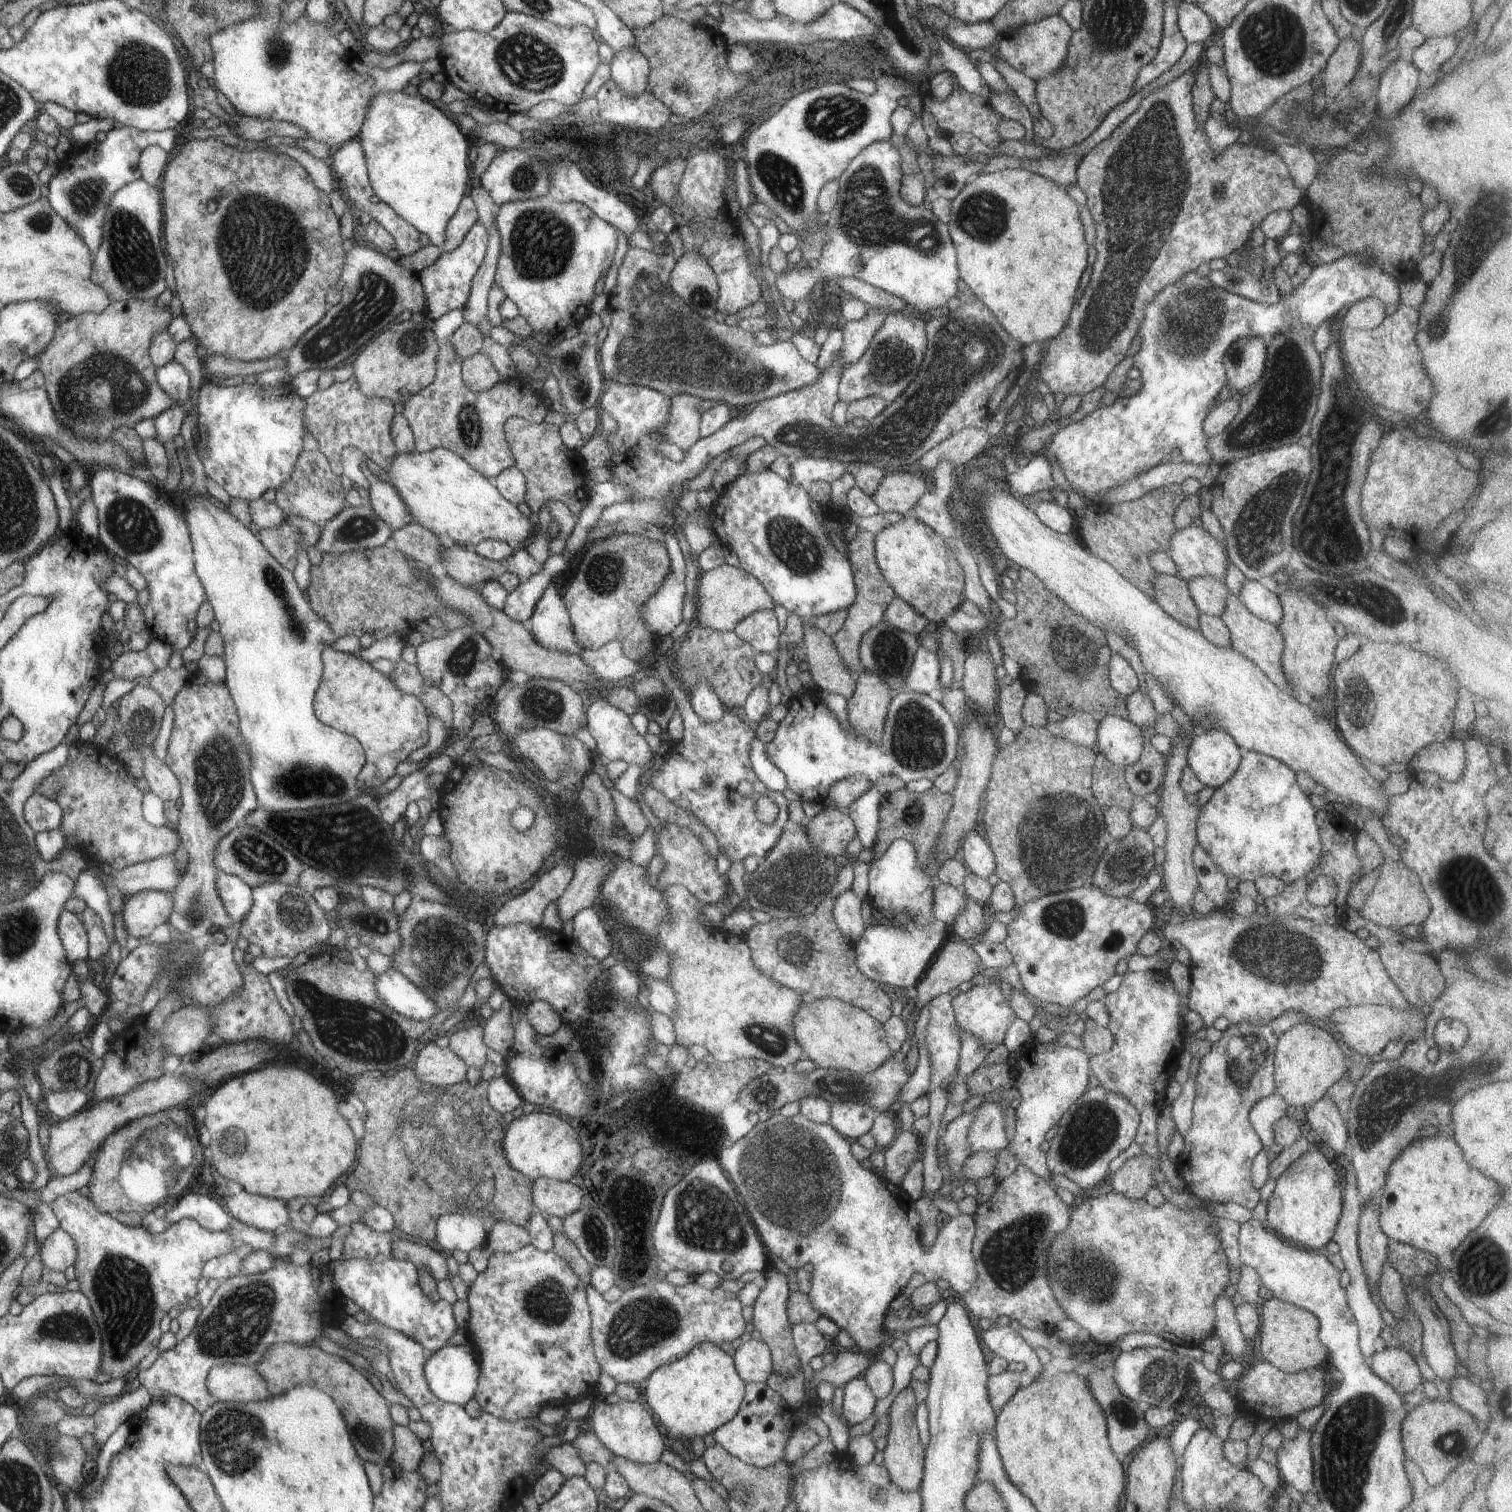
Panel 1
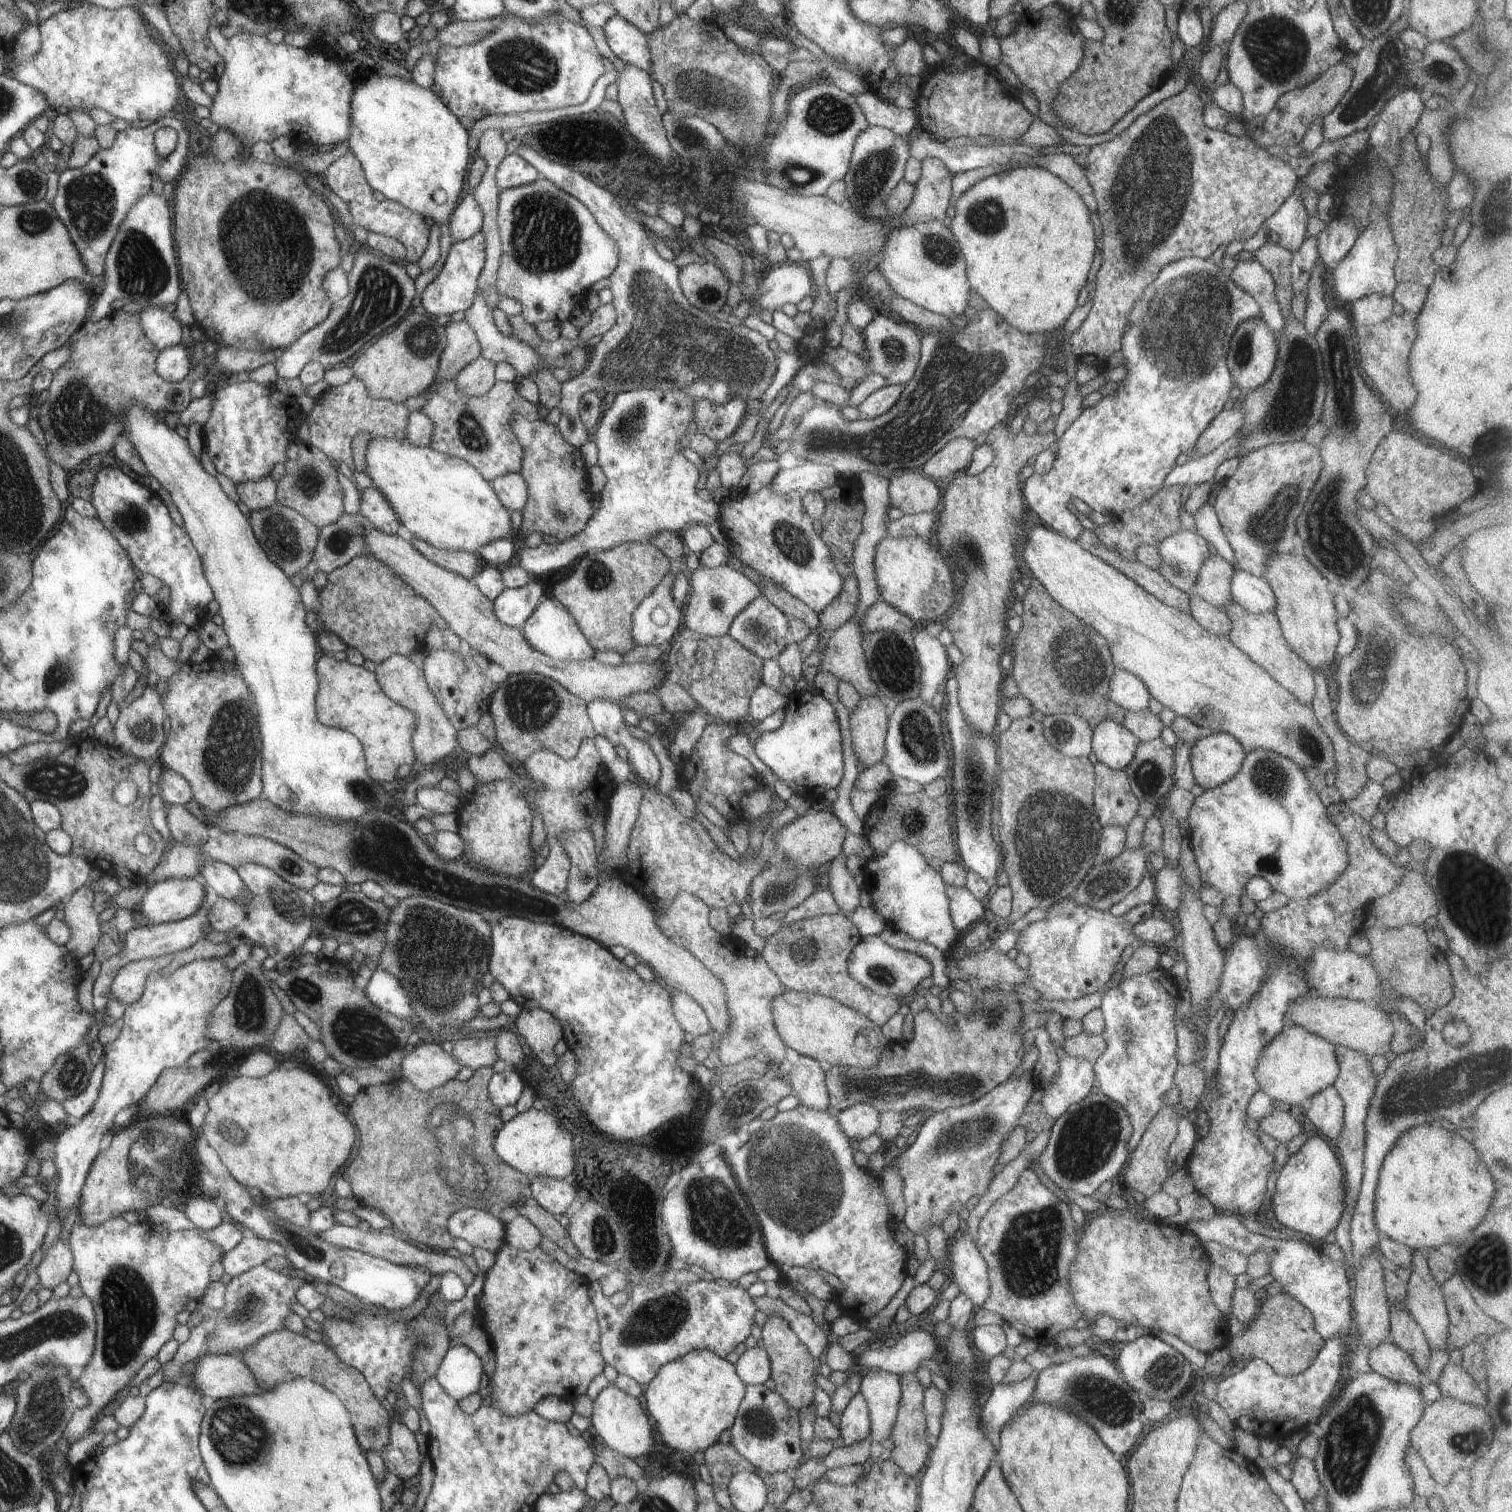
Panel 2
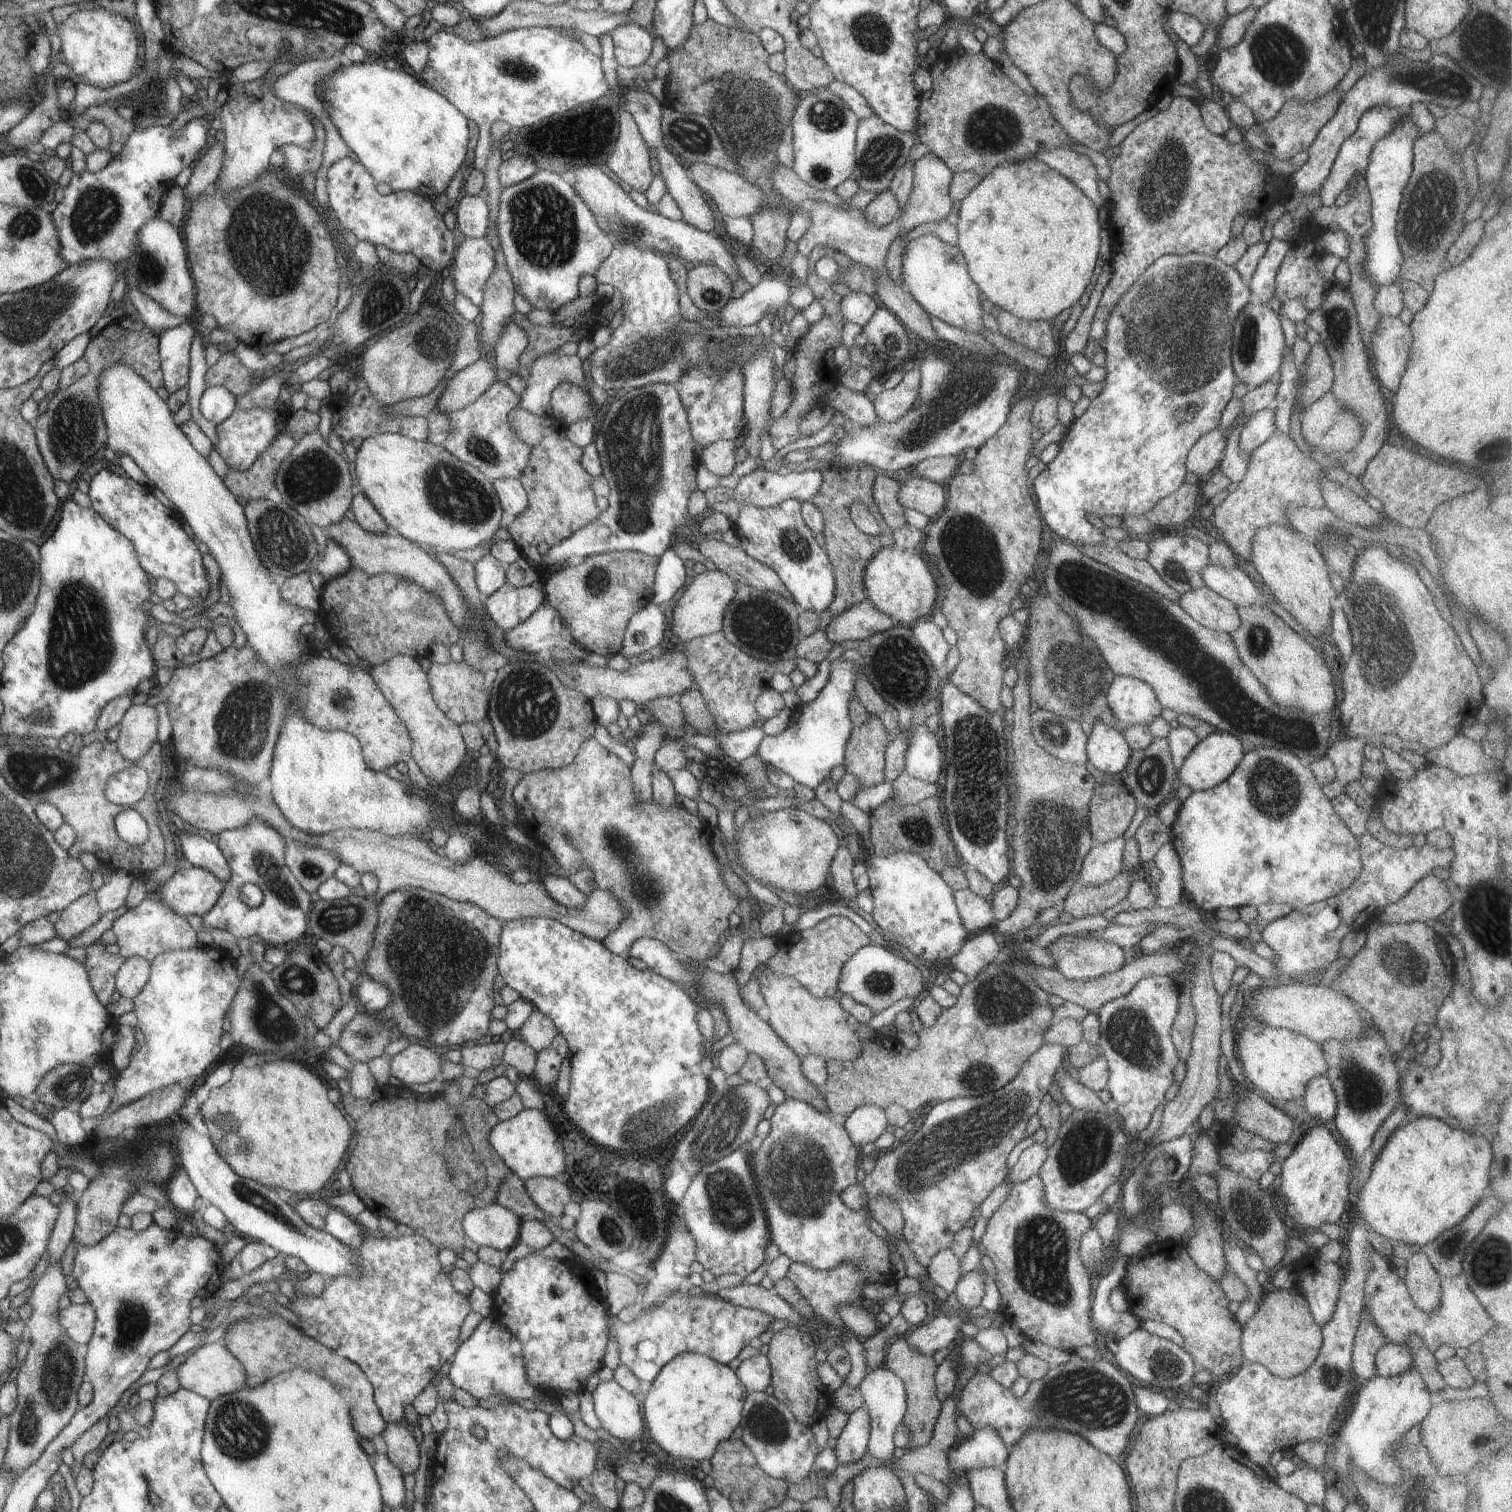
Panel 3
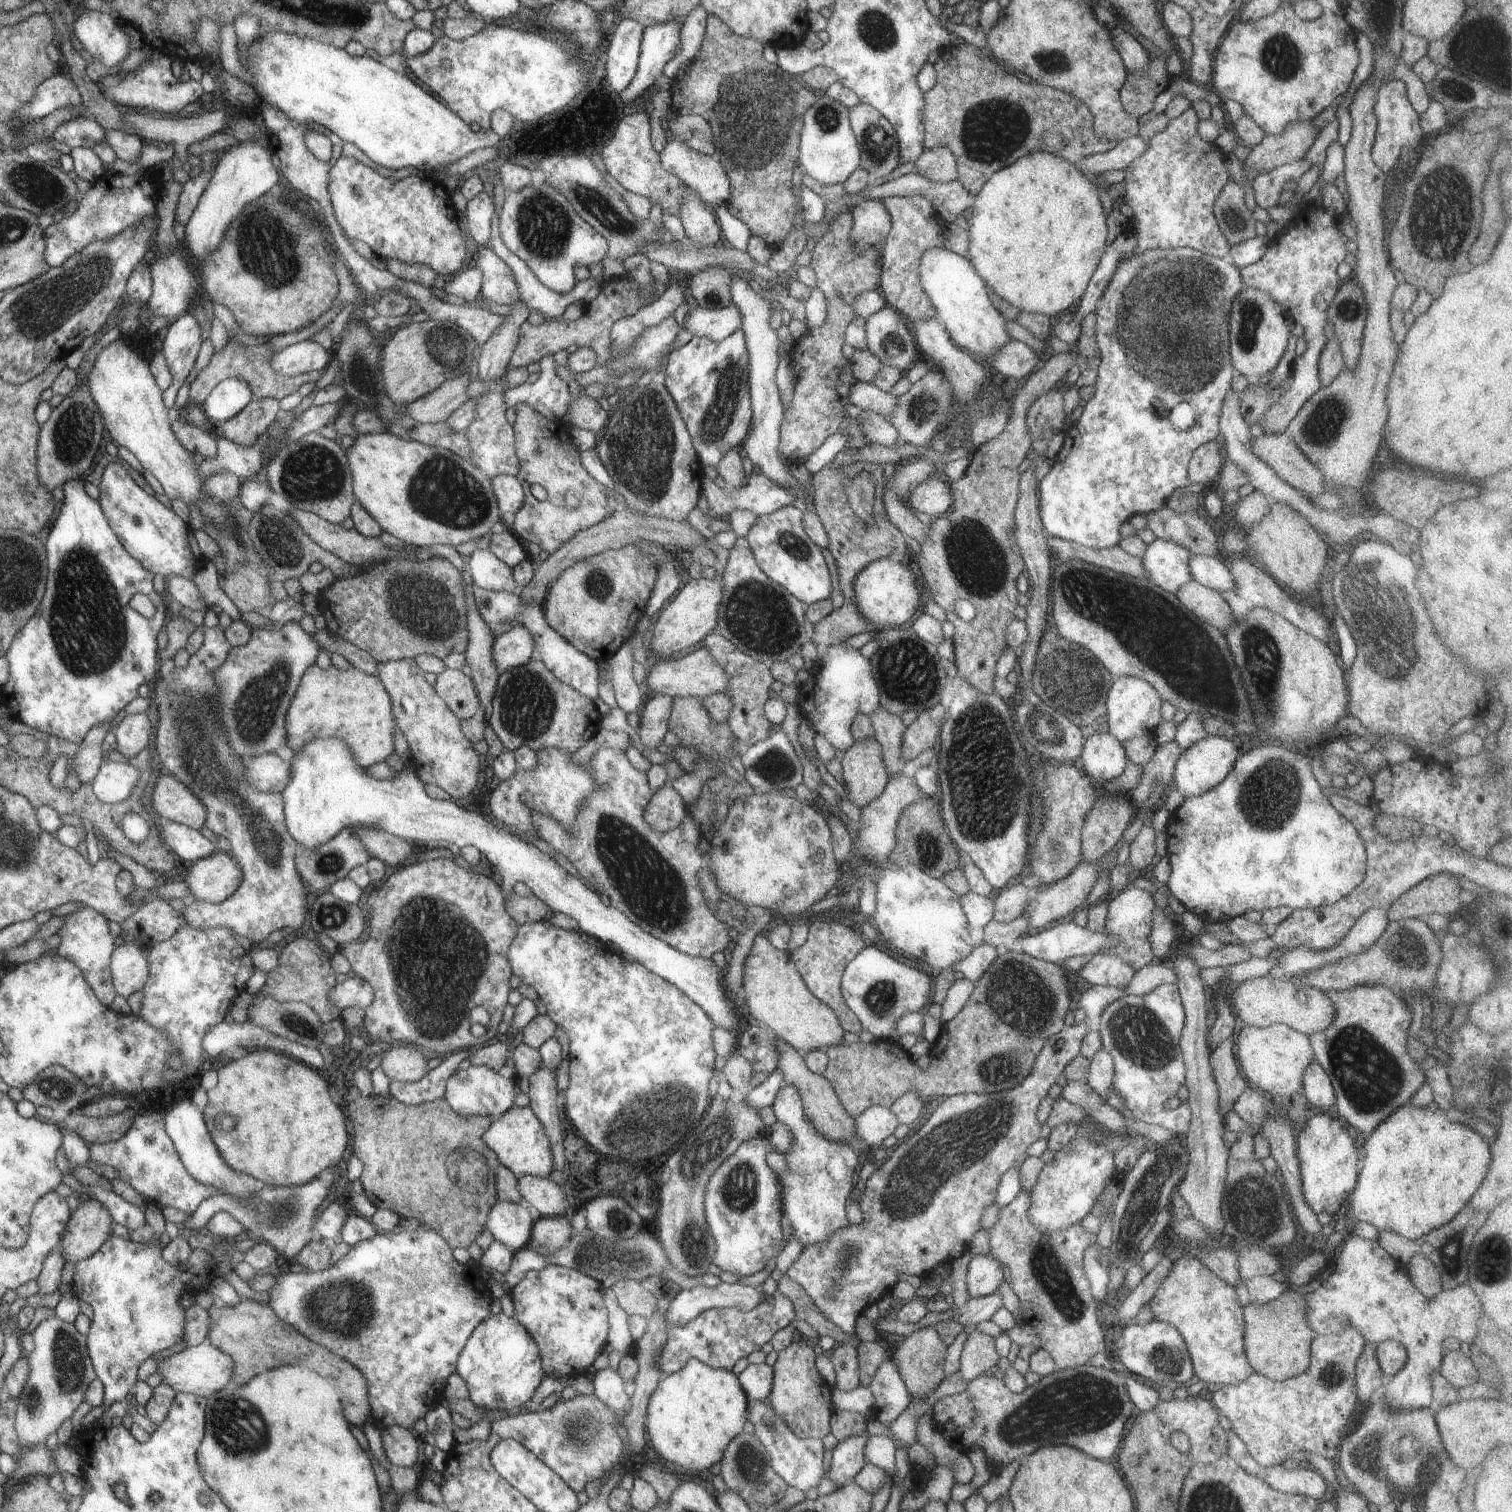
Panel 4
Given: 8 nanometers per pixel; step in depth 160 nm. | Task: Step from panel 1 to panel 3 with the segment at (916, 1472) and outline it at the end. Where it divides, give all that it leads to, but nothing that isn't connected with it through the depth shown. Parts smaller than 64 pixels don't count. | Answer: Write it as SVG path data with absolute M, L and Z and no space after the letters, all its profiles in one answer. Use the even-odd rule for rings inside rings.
M899 1337L886 1353L884 1368L891 1370L900 1380L904 1381L907 1392L907 1411L903 1422L911 1432L911 1441L906 1449L925 1445L933 1435L938 1415L941 1411L941 1400L936 1392L935 1372L937 1371L936 1360L932 1355L918 1352L912 1345L902 1337Z

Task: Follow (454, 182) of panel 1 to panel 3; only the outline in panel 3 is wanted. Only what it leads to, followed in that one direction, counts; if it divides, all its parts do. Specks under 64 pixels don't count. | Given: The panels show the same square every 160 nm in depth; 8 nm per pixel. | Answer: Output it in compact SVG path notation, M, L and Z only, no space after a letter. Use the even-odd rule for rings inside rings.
M366 60L358 64L342 65L319 80L315 87L318 88L317 96L324 110L350 151L356 154L358 160L363 161L376 180L390 184L394 192L418 191L434 199L446 190L452 176L462 166L470 138L467 116L447 97L434 92L434 89L430 90L430 86L424 86L414 76L399 70L388 70L378 62Z

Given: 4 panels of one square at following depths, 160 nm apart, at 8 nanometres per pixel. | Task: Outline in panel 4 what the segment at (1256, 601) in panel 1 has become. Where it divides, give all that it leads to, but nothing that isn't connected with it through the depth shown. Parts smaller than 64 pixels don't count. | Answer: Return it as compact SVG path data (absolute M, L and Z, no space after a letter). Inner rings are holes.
M1192 555L1188 561L1188 568L1193 580L1202 586L1220 593L1235 587L1233 574L1218 556Z

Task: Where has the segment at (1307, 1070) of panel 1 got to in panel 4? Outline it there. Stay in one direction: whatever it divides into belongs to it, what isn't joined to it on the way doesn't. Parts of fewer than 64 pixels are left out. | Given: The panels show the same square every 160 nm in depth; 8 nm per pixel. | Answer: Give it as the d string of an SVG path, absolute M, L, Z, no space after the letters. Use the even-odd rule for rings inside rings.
M1284 1023L1258 1028L1246 1025L1238 1034L1236 1046L1237 1064L1246 1082L1275 1100L1302 1091L1304 1069L1315 1060L1309 1036Z

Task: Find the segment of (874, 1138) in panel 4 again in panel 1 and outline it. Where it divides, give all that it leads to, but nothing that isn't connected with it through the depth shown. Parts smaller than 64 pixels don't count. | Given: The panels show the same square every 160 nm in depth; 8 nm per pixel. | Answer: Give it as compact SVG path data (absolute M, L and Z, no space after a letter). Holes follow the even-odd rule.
M836 1102L830 1106L830 1126L842 1137L857 1140L870 1133L874 1120L880 1113L858 1102Z

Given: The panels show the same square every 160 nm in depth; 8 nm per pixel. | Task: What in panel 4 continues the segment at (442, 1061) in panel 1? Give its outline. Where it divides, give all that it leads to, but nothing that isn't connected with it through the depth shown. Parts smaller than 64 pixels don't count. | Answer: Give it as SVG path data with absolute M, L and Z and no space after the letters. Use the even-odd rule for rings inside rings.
M390 1045L379 1050L383 1058L380 1066L390 1081L416 1082L429 1071L426 1058L410 1045L404 1048Z

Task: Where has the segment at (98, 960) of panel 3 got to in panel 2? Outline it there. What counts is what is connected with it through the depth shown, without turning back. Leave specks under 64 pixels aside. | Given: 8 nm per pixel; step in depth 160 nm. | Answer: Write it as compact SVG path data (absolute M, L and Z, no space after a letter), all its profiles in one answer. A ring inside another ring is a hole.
M204 898L204 904L200 906L200 910L196 914L192 914L185 920L175 921L172 923L164 923L154 926L148 926L142 923L136 929L130 930L123 938L120 939L123 950L117 954L108 958L102 966L100 966L100 974L94 982L94 1008L96 1012L102 1012L106 1007L106 1002L110 999L108 994L111 992L112 980L116 977L116 974L128 964L136 960L142 960L142 958L157 958L164 955L174 954L182 949L189 948L194 945L200 938L203 937L203 932L210 928L210 907L213 903L213 899Z

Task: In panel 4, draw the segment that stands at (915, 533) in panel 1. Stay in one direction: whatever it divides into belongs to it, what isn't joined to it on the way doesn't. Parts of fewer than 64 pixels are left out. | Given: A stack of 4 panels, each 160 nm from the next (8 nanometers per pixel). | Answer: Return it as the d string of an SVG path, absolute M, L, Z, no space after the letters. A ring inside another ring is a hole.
M880 559L863 568L853 582L853 602L870 623L883 627L899 627L912 622L921 612L920 592L913 574L914 565L907 559Z

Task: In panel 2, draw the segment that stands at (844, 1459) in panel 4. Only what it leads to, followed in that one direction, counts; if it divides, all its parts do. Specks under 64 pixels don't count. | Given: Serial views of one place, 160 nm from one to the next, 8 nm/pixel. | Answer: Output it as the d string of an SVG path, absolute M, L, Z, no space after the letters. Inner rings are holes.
M860 1392L852 1396L840 1419L840 1436L845 1446L861 1442L868 1436L870 1429L870 1410L866 1398Z

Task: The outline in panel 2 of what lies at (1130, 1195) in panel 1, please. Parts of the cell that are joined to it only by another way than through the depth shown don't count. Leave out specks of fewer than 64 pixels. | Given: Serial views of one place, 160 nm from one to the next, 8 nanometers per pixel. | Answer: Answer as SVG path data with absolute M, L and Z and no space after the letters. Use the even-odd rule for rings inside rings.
M1166 1106L1154 1116L1151 1124L1142 1136L1140 1143L1129 1155L1128 1164L1121 1171L1120 1179L1125 1187L1139 1192L1145 1197L1150 1197L1156 1192L1163 1191L1164 1182L1169 1178L1170 1172L1166 1168L1166 1158L1168 1158L1169 1147L1178 1134L1178 1114L1174 1106Z

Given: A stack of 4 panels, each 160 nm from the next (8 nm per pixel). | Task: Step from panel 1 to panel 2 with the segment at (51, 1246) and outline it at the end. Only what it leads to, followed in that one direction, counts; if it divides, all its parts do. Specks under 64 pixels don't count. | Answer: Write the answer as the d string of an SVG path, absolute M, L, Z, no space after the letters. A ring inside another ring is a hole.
M59 1239L42 1258L42 1262L38 1264L39 1284L43 1288L54 1291L58 1284L67 1282L72 1271L73 1255L71 1249L64 1240Z

